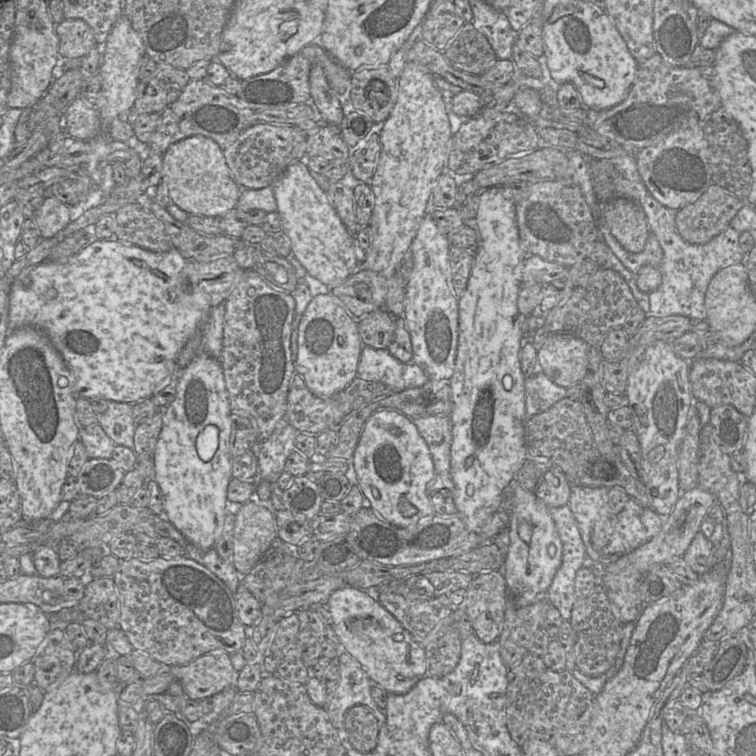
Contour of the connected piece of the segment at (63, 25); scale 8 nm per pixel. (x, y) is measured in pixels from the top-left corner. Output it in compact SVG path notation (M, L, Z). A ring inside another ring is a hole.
M62 19L54 25L57 57L82 59L96 46L93 33L81 19Z

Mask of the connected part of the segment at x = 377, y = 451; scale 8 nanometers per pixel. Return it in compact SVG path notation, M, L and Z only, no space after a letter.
M378 409L367 419L351 463L361 492L383 520L397 527L408 527L420 518L435 513L426 492L427 484L436 475L431 453L414 422L399 411Z

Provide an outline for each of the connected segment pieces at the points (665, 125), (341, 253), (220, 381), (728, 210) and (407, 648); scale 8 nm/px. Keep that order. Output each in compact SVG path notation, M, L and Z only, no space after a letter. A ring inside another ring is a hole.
M659 54L638 62L633 83L625 99L607 110L588 109L587 126L632 152L655 145L679 130L689 119L706 119L721 106L713 79L689 67L666 63Z
M305 161L294 162L272 185L282 231L291 243L291 252L307 273L328 288L341 284L358 266L358 249L330 200L314 178Z
M199 353L181 370L175 399L163 409L163 426L153 454L154 480L163 495L163 516L192 544L202 550L214 547L228 512L227 486L231 476L231 410L220 362Z
M712 183L695 202L676 211L677 230L686 242L705 244L723 232L745 204Z
M346 584L330 595L325 606L332 616L342 650L347 651L362 666L371 681L387 693L406 694L427 675L424 649L374 595Z

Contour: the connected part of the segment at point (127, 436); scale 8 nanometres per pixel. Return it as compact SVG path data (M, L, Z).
M109 401L107 410L97 414L98 424L116 444L133 449L136 425L132 417L133 404Z

